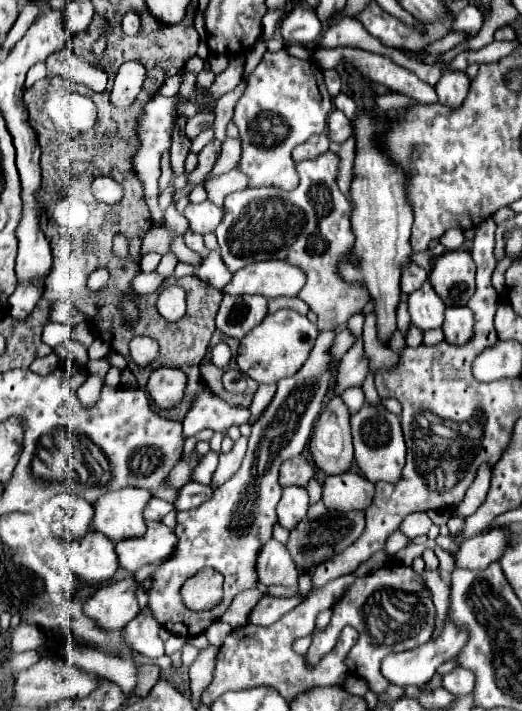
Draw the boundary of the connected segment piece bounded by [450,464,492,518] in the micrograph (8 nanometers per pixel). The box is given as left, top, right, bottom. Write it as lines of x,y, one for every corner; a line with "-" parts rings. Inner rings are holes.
482,464
482,466
480,466
480,474
476,476
474,484
468,488
464,500
462,500
460,504
456,504
454,508
450,508
450,514
462,516
462,518
472,516
472,514
480,508
480,504
484,502
484,498
486,498
486,494
488,494
490,478
492,478
492,472
490,472
488,464

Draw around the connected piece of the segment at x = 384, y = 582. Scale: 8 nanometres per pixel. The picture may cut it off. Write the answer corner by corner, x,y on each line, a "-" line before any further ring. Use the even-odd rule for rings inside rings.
390,564
370,572
364,578
356,578
330,610
332,620
326,630
312,634
312,646
308,650
306,664
318,664
336,646
340,630
348,624
360,634
358,644
348,652
348,670
352,676
364,678
372,692
384,692
388,686
388,682
380,676
380,660
392,652
404,652
426,644
432,636
436,620
436,610
428,586
410,566
404,564

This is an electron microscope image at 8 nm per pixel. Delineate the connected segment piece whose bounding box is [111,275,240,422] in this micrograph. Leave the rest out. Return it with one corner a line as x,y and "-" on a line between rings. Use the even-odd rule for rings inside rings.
195,275
184,276
178,279
170,277
167,281
166,284
178,284
183,288
188,288
186,297
187,309
184,318
178,320
178,324
176,324
176,322
164,320
164,318
158,314
158,310
156,310
156,298
158,298
158,292
139,295
139,300
141,302
146,302
146,312
141,314
132,327
127,329
129,336
127,336
126,332
124,333
124,344
118,346
111,343
111,348
123,355
127,360
130,360
128,344
130,343
131,338
134,338
135,336
149,336
160,344
160,354
158,354
158,358
156,358
152,364
148,364
148,366
134,366
132,372
134,372
134,376
136,376
136,380
138,380
138,386
144,390
150,372
154,372
156,368
160,368
160,366
178,366
178,368
182,368
182,370
188,374
188,385
184,392
182,402
171,410
158,411
160,416
182,422
188,410
192,408
192,402
194,402
196,394
202,392
202,390
206,388
204,382
202,382
202,374
200,374
200,362
202,362
202,358
204,358
204,354
206,354
208,344
210,344
210,348
214,348
218,342
226,342
232,349
232,354
234,354
234,351
238,350
240,346
240,341
222,334
218,329
216,329
214,333
214,318
216,318
220,300
222,300
222,292
220,292
220,290
210,288
208,284
202,282
202,280
198,280
-
210,338
212,338
212,342
210,342

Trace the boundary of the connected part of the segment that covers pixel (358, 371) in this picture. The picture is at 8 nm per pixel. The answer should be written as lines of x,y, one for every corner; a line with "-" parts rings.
362,336
354,342
354,346
342,356
338,366
338,386
336,394
340,396
350,386
360,386
368,374
368,358
364,354

